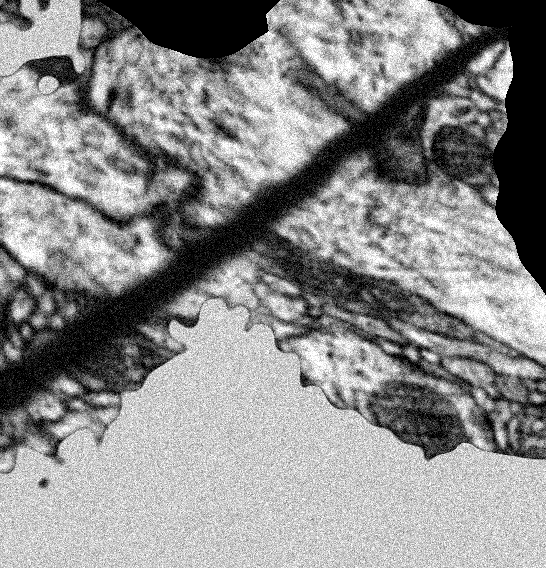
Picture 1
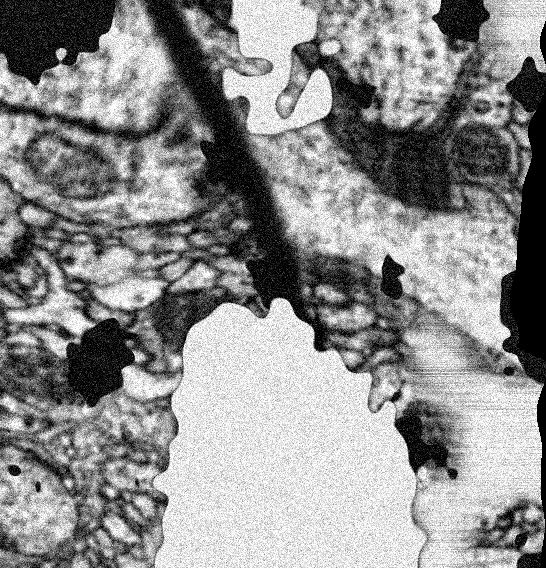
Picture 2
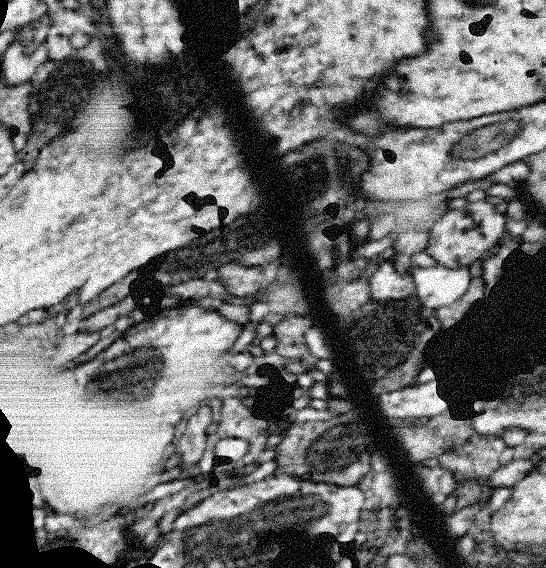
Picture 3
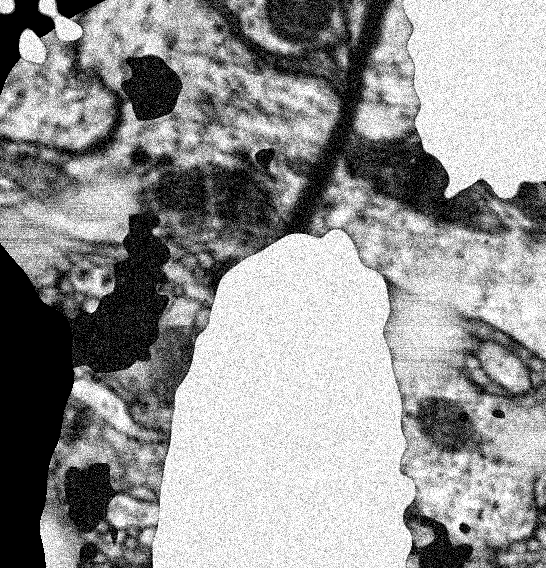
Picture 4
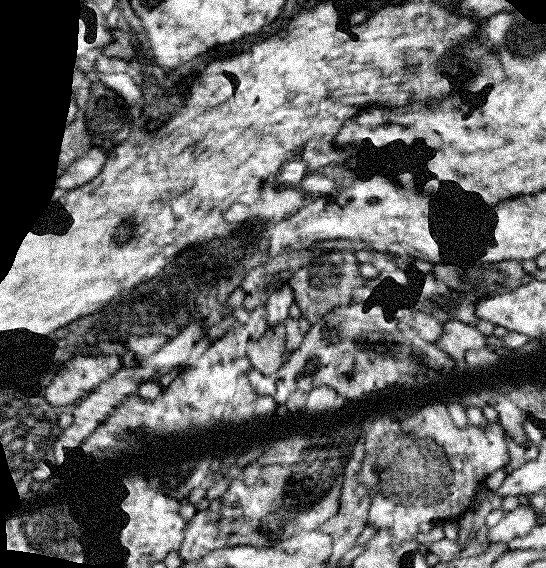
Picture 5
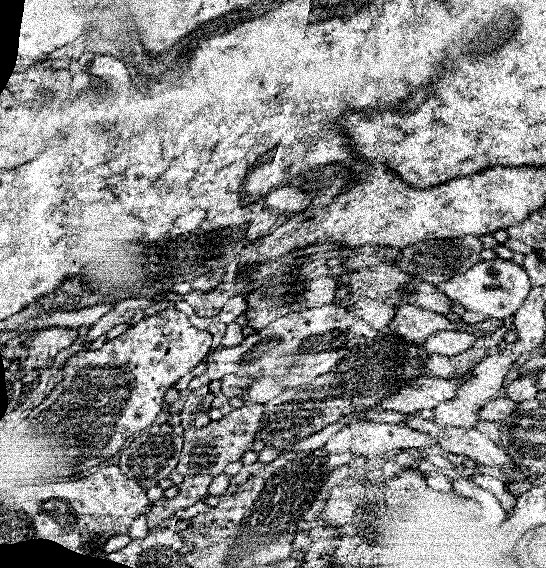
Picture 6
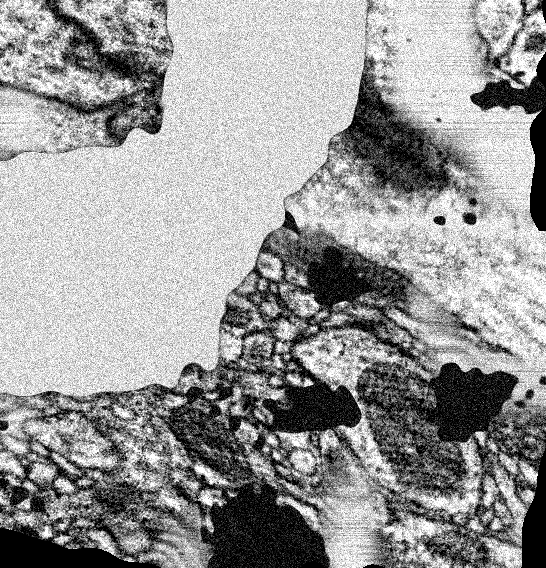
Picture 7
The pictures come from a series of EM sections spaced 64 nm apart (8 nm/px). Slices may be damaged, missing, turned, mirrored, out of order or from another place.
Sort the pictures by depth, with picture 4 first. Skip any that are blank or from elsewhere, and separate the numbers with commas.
4, 2, 3, 7, 1, 6, 5

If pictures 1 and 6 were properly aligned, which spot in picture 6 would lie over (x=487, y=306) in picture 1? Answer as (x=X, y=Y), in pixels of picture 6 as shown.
(x=30, y=271)

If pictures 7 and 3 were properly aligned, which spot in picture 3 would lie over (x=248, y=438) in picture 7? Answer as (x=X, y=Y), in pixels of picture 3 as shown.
(x=300, y=434)

